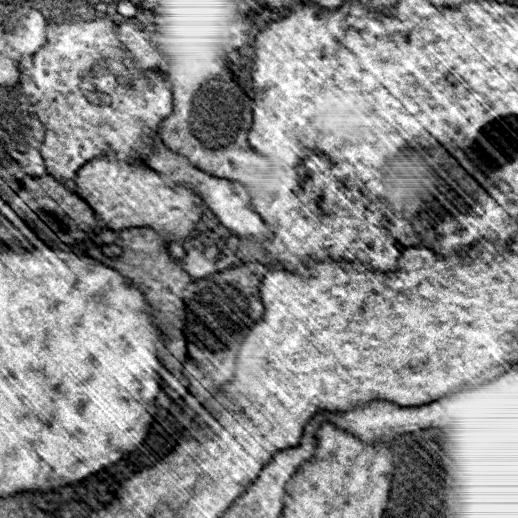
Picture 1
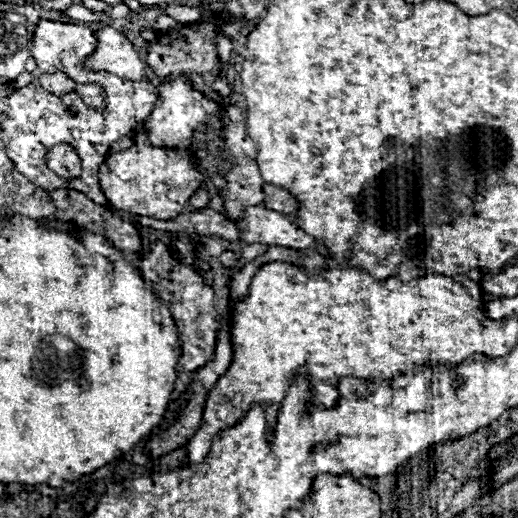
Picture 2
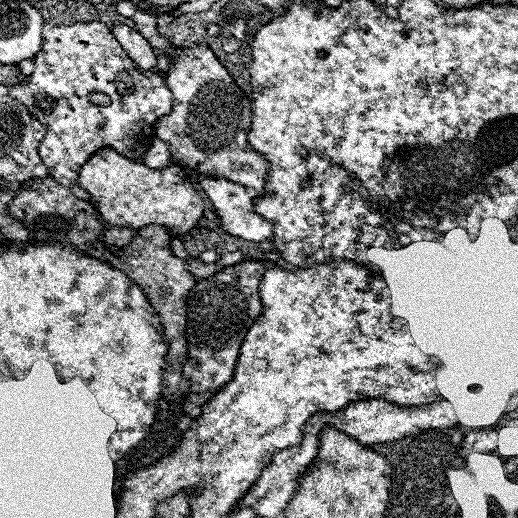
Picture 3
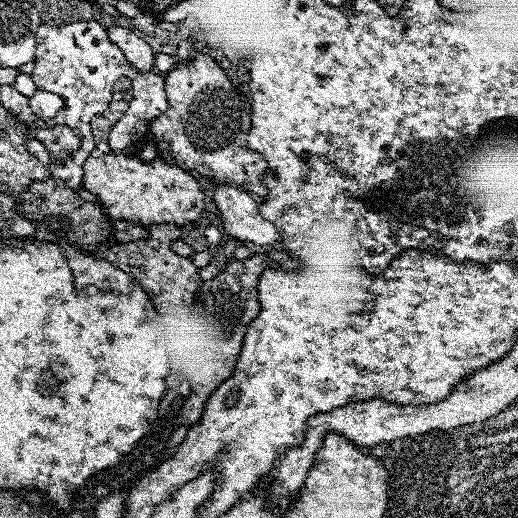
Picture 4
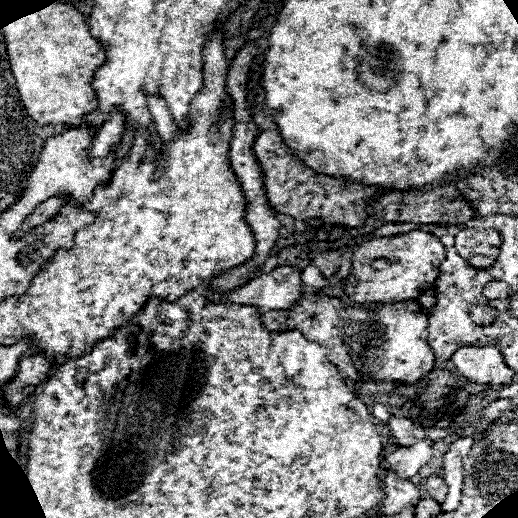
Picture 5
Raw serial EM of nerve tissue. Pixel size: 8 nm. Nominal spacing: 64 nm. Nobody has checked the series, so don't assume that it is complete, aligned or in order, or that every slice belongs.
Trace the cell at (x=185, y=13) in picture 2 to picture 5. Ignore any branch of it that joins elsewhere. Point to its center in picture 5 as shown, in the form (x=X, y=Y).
(x=406, y=432)

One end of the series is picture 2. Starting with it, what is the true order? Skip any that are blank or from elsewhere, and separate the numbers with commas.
2, 5, 4, 3, 1

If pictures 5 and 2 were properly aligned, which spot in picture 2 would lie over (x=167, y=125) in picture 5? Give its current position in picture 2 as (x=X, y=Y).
(x=269, y=421)

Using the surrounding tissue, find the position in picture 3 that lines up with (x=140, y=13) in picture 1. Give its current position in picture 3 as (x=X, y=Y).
(x=140, y=13)

